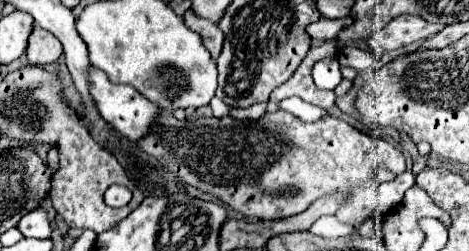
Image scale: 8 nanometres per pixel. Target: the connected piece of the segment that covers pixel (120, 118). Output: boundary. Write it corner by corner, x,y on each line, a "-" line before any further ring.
92,67
90,69
90,93
96,101
96,107
100,111
100,115
126,139
130,141
140,141
142,137
146,137
146,131
150,131
150,127
154,125
154,121
158,121
162,109
158,111
150,101
146,101
146,97
142,97
132,85
114,85
112,81
108,81
106,73
102,73
100,69

